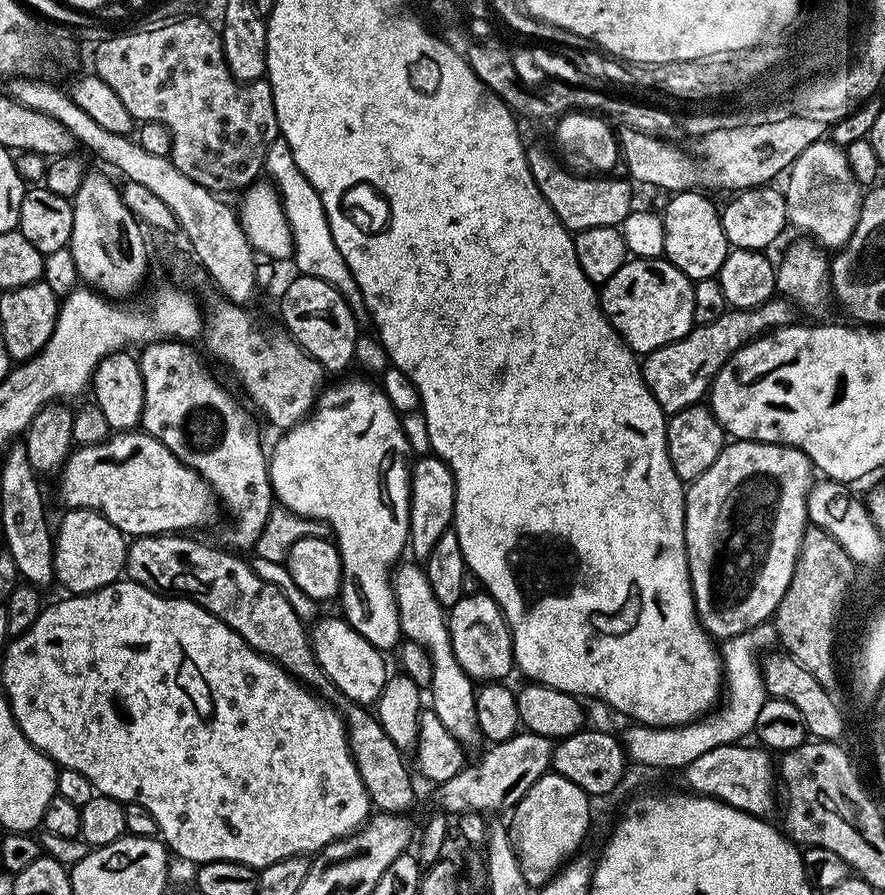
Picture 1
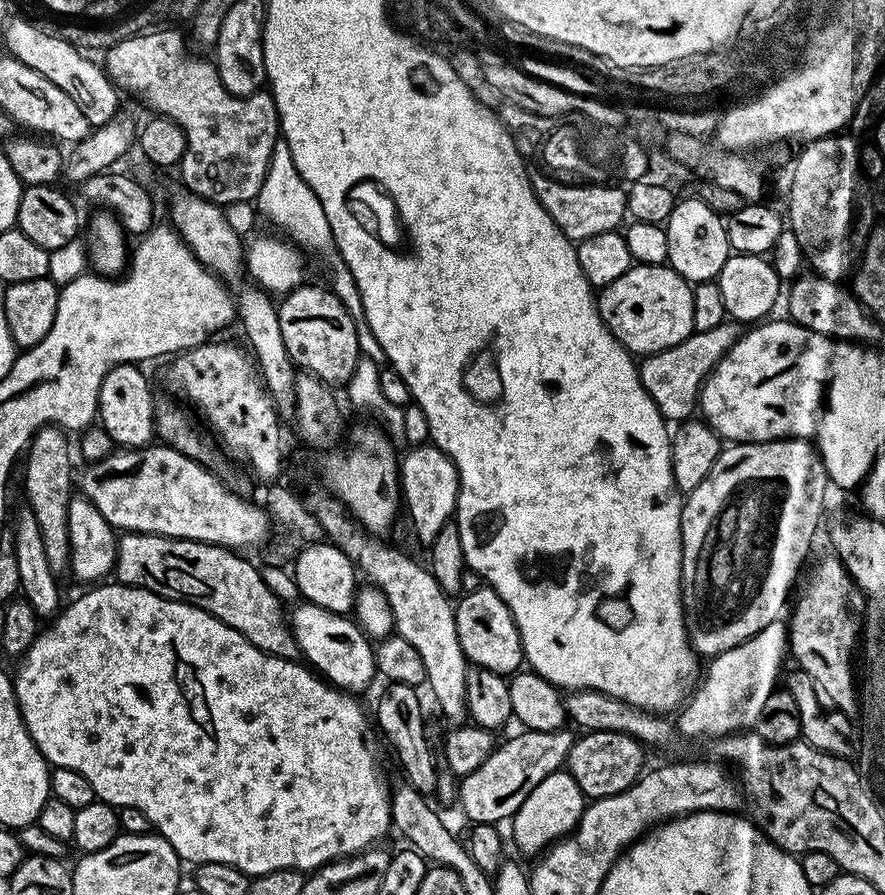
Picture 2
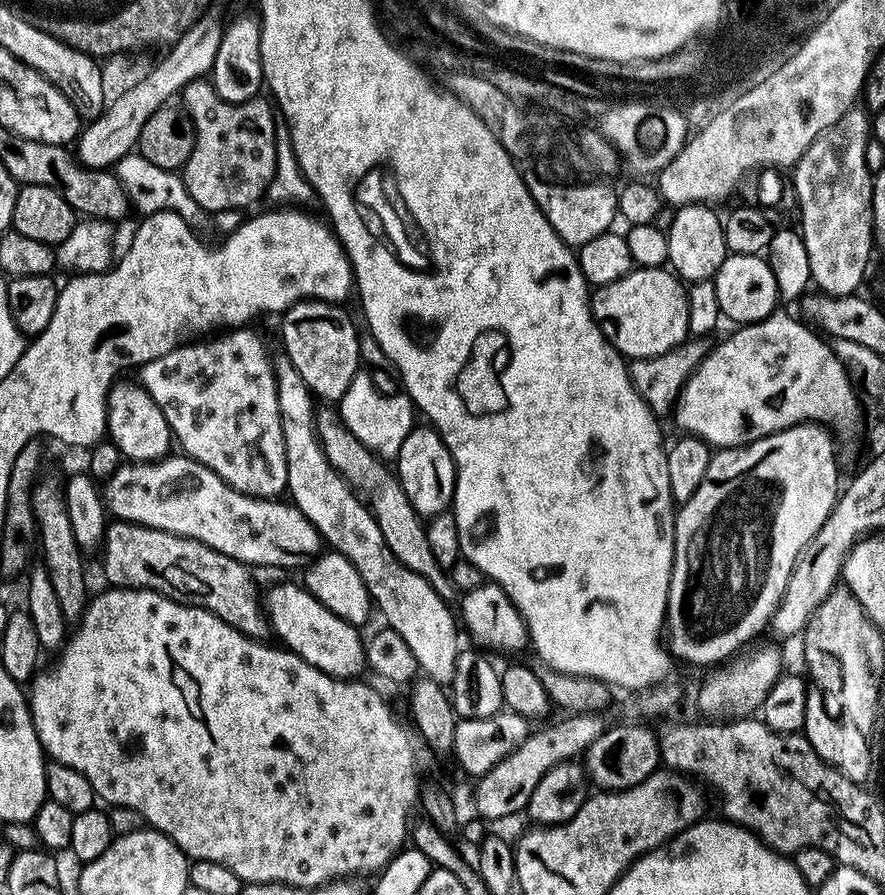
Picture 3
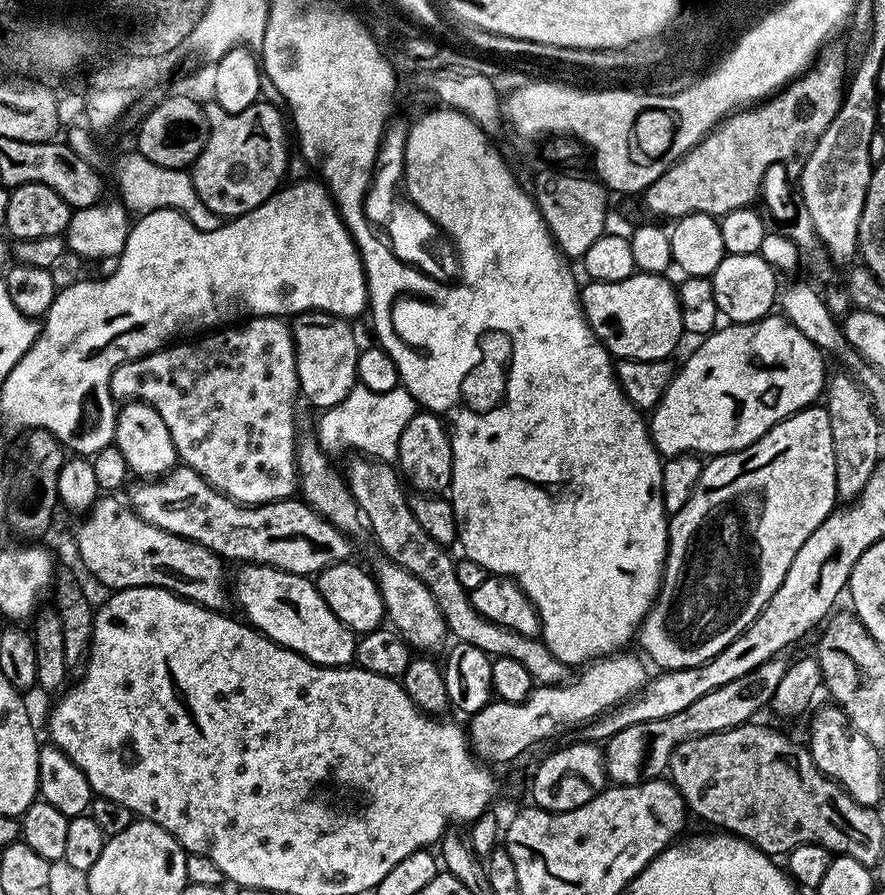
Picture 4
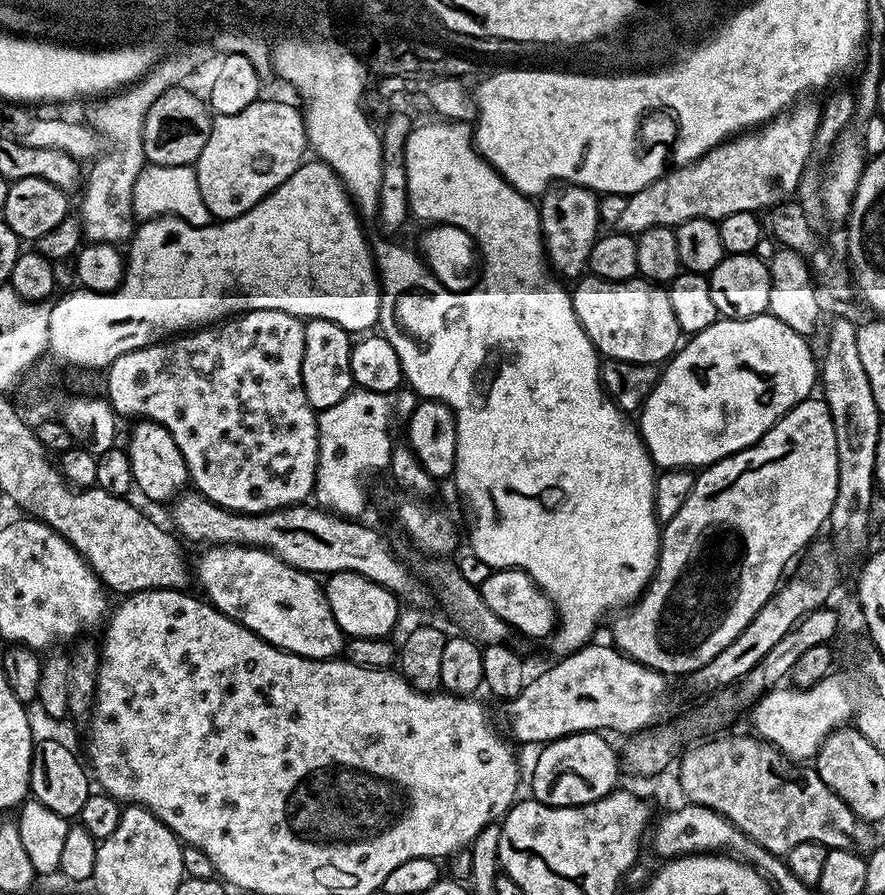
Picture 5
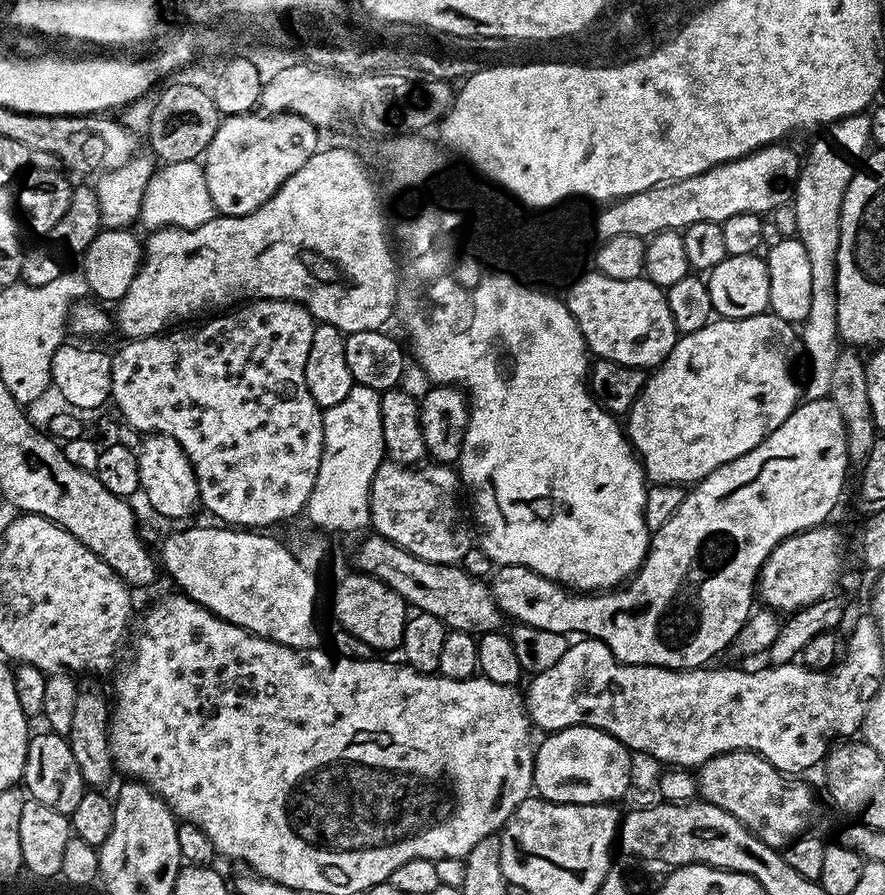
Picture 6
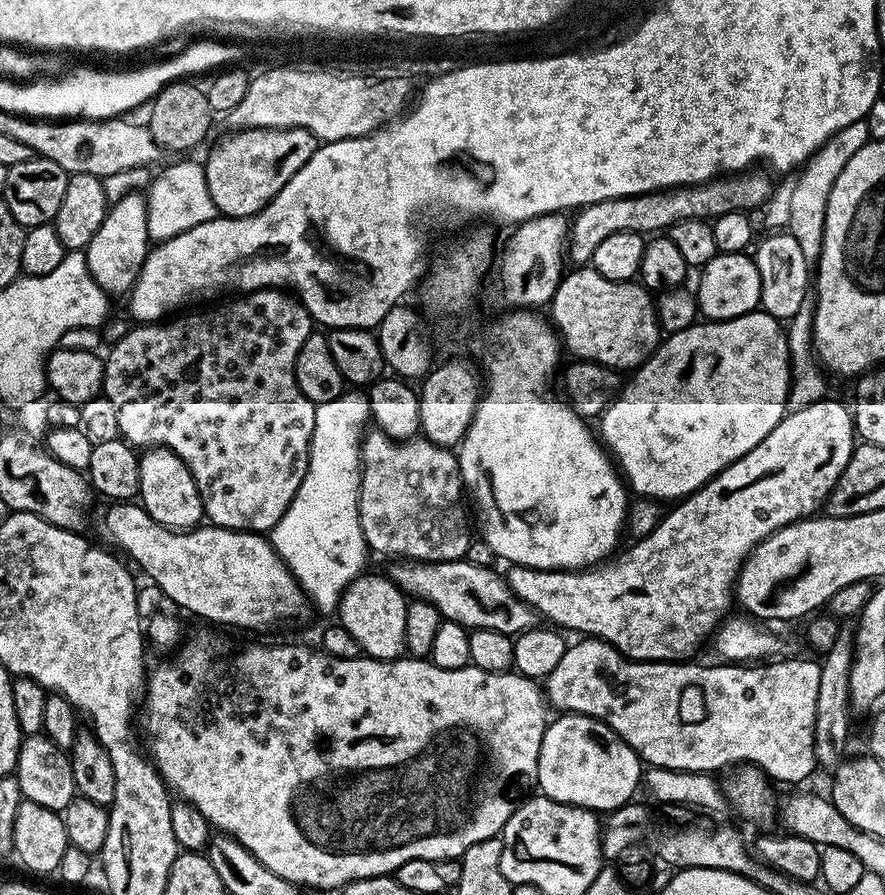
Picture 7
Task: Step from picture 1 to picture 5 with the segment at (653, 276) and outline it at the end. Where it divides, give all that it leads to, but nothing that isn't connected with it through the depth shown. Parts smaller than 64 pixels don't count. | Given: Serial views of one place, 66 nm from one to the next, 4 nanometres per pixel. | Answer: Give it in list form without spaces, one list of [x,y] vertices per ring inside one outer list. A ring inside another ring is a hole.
[[[584,278],[577,284],[580,285],[571,289],[572,305],[580,325],[601,357],[659,365],[677,351],[682,333],[670,306],[667,287],[643,278],[623,282]]]

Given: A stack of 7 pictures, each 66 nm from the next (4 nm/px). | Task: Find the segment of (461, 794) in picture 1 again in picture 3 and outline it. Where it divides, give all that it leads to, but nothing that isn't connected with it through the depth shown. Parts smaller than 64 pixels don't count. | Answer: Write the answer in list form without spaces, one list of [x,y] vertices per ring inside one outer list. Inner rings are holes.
[[[582,712],[568,714],[557,724],[548,724],[545,728],[529,731],[528,736],[498,766],[494,766],[486,775],[479,777],[476,784],[477,817],[485,821],[504,820],[515,812],[523,813],[528,807],[530,794],[534,794],[534,786],[542,782],[542,778],[554,766],[567,764],[583,757],[589,746],[604,733],[605,717],[600,714]]]

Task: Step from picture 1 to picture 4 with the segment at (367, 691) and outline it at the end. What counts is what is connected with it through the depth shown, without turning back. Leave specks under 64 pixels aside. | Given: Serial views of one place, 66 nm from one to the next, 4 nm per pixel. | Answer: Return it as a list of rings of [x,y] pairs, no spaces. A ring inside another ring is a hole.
[[[245,563],[234,576],[234,600],[240,603],[240,608],[245,612],[247,623],[257,632],[267,636],[275,644],[281,644],[283,648],[291,652],[299,652],[310,662],[322,664],[326,668],[342,668],[351,665],[356,658],[357,633],[347,626],[326,606],[322,594],[317,590],[315,583],[307,576],[290,574],[268,564]]]

